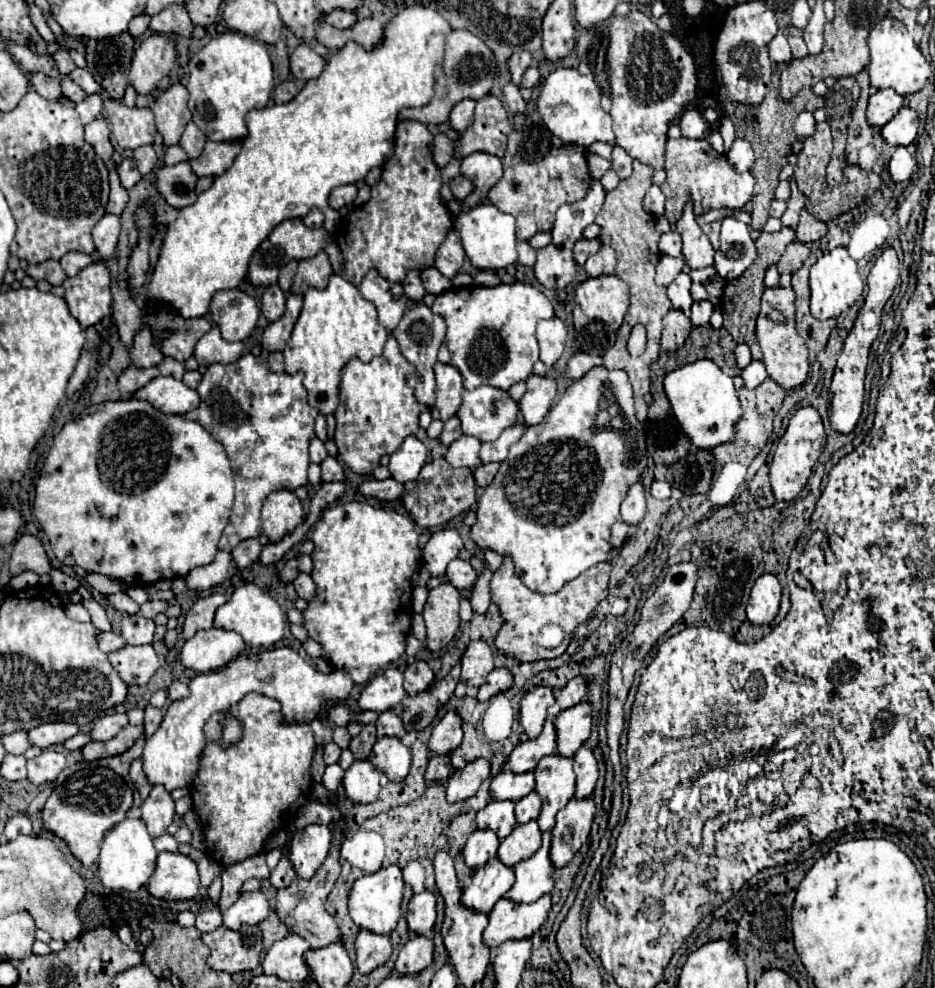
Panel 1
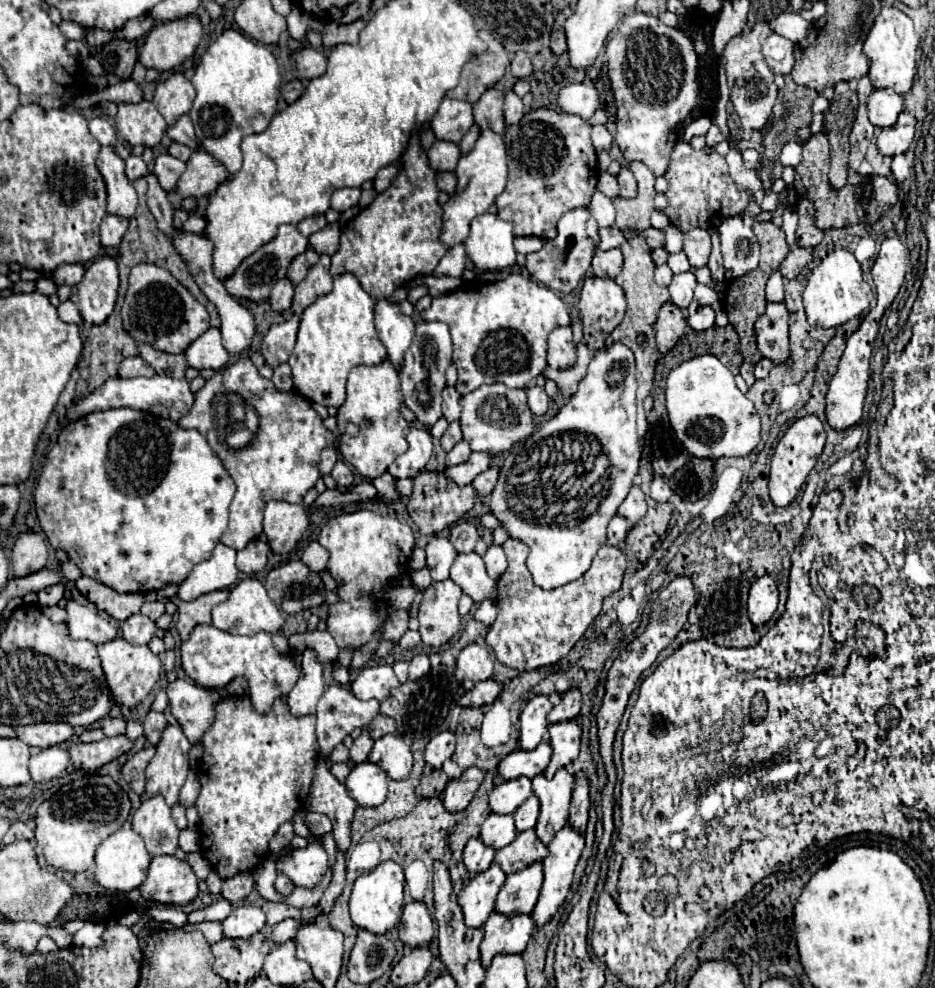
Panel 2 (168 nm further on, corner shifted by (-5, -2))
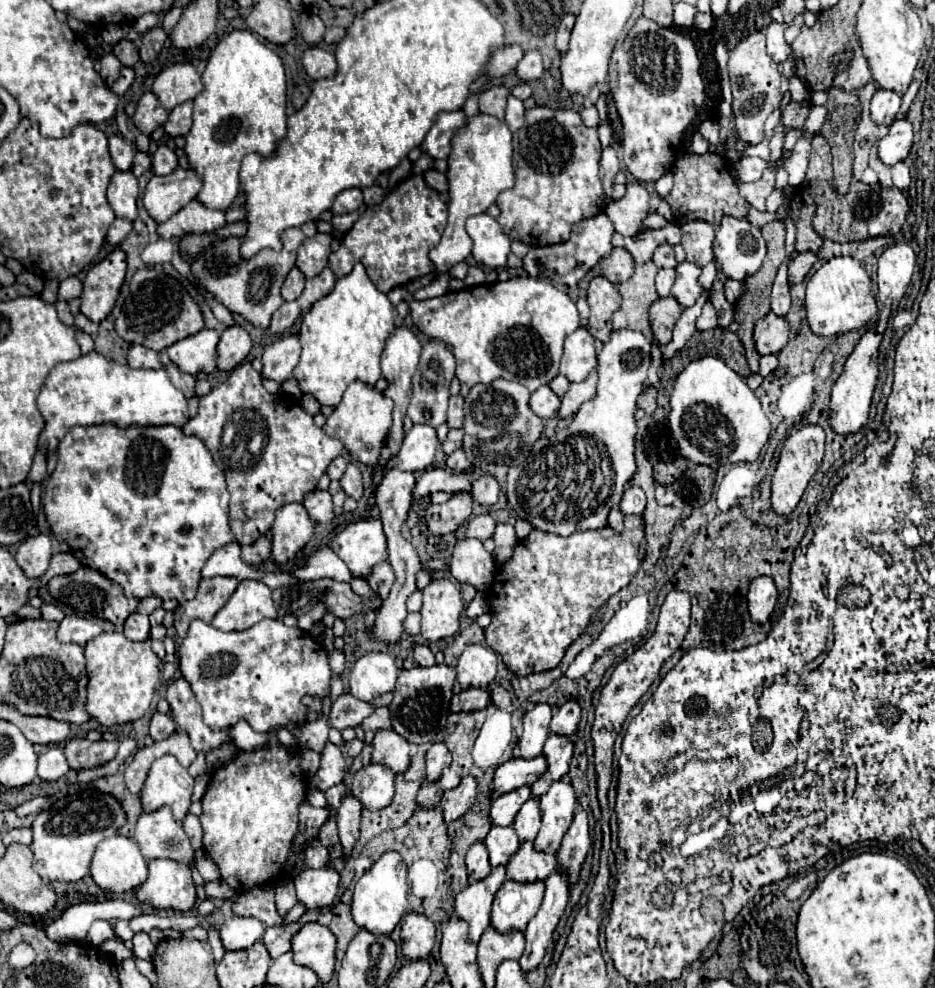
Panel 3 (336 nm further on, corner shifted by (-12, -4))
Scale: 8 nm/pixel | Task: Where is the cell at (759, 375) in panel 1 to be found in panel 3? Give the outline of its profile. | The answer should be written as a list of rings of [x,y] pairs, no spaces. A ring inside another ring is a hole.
[[[769,354],[769,356],[763,356],[759,360],[759,374],[761,376],[767,376],[769,372],[773,372],[777,368],[777,356],[775,354]]]

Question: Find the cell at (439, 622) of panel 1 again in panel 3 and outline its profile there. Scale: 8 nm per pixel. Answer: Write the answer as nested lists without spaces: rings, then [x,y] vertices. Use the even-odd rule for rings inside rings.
[[[451,578],[431,580],[423,590],[421,608],[421,634],[427,640],[441,640],[455,636],[459,630],[459,616],[463,600],[459,584]]]

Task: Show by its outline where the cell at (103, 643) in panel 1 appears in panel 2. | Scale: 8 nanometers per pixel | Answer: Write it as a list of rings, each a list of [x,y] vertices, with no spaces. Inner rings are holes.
[[[74,600],[68,602],[66,610],[68,610],[66,624],[70,628],[72,638],[76,638],[76,640],[90,640],[96,646],[118,638],[118,630],[106,618],[102,618],[96,610],[80,606]]]

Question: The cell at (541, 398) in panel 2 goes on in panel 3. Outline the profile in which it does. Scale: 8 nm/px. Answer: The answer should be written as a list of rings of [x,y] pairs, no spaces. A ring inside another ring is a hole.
[[[541,386],[539,390],[535,390],[531,394],[531,410],[543,418],[543,420],[549,420],[553,418],[553,414],[557,412],[561,400],[557,394],[553,394],[553,390],[549,386]]]

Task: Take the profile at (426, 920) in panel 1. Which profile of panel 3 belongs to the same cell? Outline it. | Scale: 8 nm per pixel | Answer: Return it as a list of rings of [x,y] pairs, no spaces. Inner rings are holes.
[[[407,914],[401,922],[401,954],[407,960],[427,958],[435,944],[435,924],[423,914]]]

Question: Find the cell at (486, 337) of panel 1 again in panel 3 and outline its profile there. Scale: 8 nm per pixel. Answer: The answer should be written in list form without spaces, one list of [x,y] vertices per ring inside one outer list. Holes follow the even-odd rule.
[[[517,276],[507,282],[483,284],[465,288],[461,292],[447,292],[429,300],[409,302],[413,324],[433,340],[441,340],[457,360],[455,376],[461,382],[461,394],[467,396],[475,384],[491,384],[491,380],[507,378],[527,386],[535,392],[539,386],[549,384],[559,374],[559,360],[563,356],[565,338],[579,328],[579,310],[569,294],[555,288],[549,280]]]

